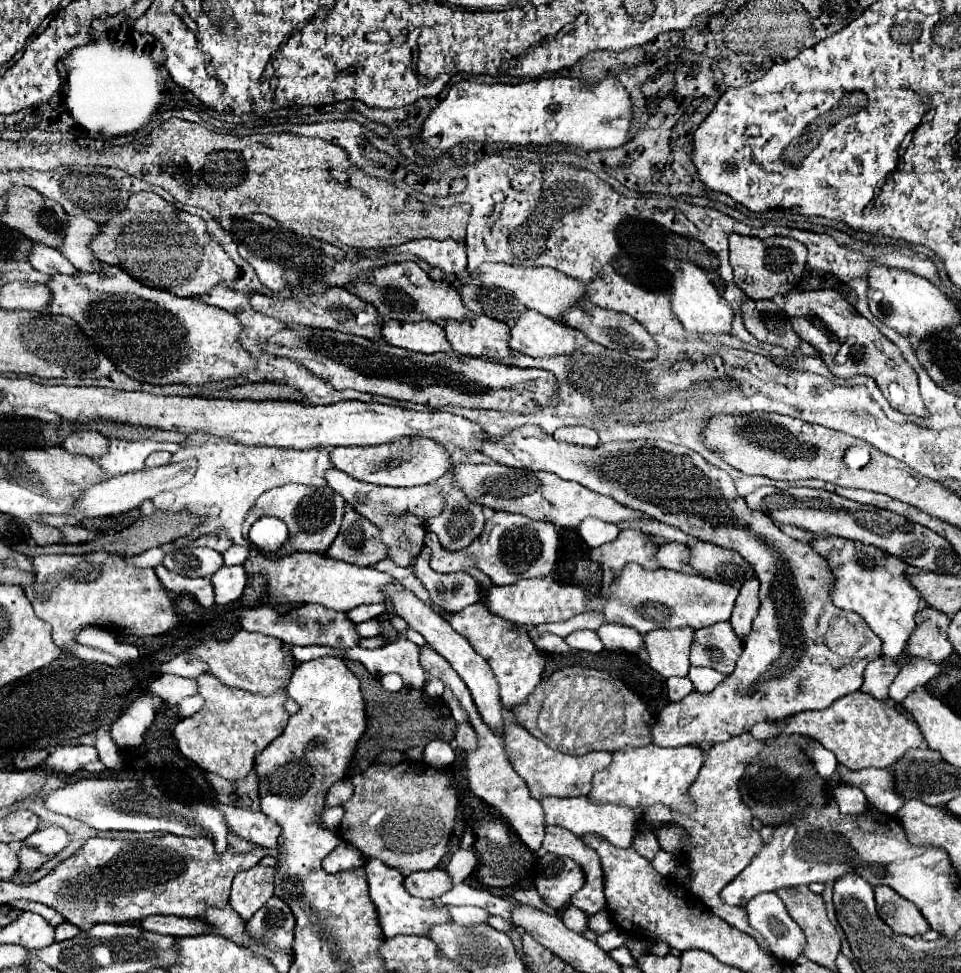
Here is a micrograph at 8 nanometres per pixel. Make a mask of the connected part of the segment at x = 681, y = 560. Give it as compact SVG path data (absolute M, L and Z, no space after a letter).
M690 537L688 543L664 543L664 545L660 545L656 559L662 563L664 569L680 571L680 567L688 565L688 545L692 541L696 541L696 539Z

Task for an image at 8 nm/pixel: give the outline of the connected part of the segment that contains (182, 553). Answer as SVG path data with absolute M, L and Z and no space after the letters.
M182 547L164 557L164 567L186 577L210 577L224 565L222 555L208 547Z

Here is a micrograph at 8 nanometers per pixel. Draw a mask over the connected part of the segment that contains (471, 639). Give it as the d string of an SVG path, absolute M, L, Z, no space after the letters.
M474 603L468 609L462 609L458 613L442 613L446 621L454 627L456 633L460 633L472 649L486 659L486 663L492 667L498 687L500 687L500 701L506 711L522 705L522 701L528 699L528 695L536 689L536 685L542 679L544 671L544 653L540 653L534 643L530 641L528 633L516 633L512 631L516 625L492 615L484 605Z

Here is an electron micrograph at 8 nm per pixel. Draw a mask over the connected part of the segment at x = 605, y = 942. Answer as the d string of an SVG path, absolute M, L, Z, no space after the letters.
M608 931L608 933L596 937L596 943L598 943L600 949L604 949L604 951L612 951L612 949L620 947L624 941L626 941L626 935L622 933L622 937L620 937L618 931Z

